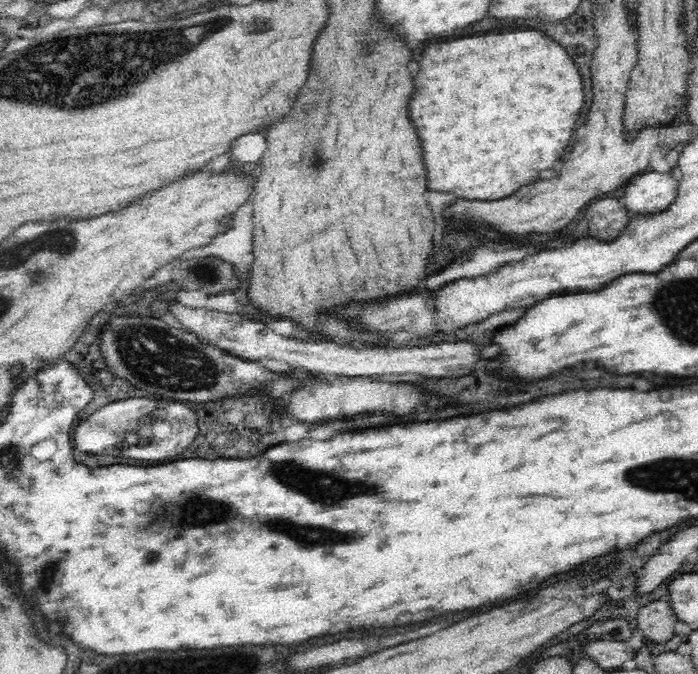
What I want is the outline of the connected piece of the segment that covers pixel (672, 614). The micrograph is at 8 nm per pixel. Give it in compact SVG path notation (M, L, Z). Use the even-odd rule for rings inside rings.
M658 598L640 609L634 627L638 628L646 639L665 644L674 635L674 626L678 621L678 614L672 608L670 599Z

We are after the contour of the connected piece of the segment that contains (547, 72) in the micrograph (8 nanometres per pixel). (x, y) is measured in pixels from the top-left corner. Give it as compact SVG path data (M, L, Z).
M516 30L516 32L504 32L504 34L486 34L486 36L474 36L474 38L462 38L462 40L450 40L442 44L430 44L420 60L420 70L414 76L414 94L408 102L408 118L422 142L424 150L424 162L428 170L428 188L436 192L448 192L458 198L482 202L490 200L502 200L506 196L512 196L522 186L530 184L532 180L540 178L540 172L544 168L550 168L562 154L564 148L570 144L572 130L576 128L576 120L580 118L582 106L584 106L584 92L582 92L582 78L574 62L570 60L568 52L548 40L542 32L536 30Z

